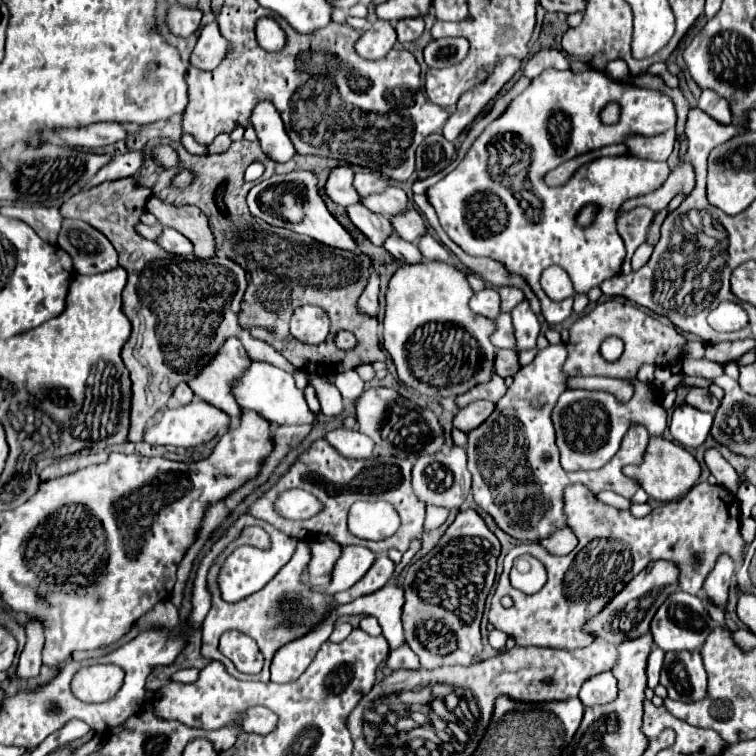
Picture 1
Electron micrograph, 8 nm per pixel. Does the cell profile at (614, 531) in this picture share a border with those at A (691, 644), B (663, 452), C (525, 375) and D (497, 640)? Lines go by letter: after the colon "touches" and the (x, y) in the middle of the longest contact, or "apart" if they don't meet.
A: touches (690, 593)
B: touches (680, 499)
C: touches (562, 494)
D: touches (502, 631)

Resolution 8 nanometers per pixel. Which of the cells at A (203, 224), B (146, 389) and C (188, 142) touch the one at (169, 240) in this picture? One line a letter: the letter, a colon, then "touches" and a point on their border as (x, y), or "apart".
A: touches (183, 235)
B: touches (171, 252)
C: apart

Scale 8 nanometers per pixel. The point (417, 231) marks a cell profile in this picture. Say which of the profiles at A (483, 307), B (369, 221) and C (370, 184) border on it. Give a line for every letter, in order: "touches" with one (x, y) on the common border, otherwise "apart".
A: apart
B: touches (392, 225)
C: apart

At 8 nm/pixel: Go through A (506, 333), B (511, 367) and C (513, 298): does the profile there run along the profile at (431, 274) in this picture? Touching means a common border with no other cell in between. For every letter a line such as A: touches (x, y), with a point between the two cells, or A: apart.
A: touches (493, 333)
B: touches (494, 362)
C: apart

